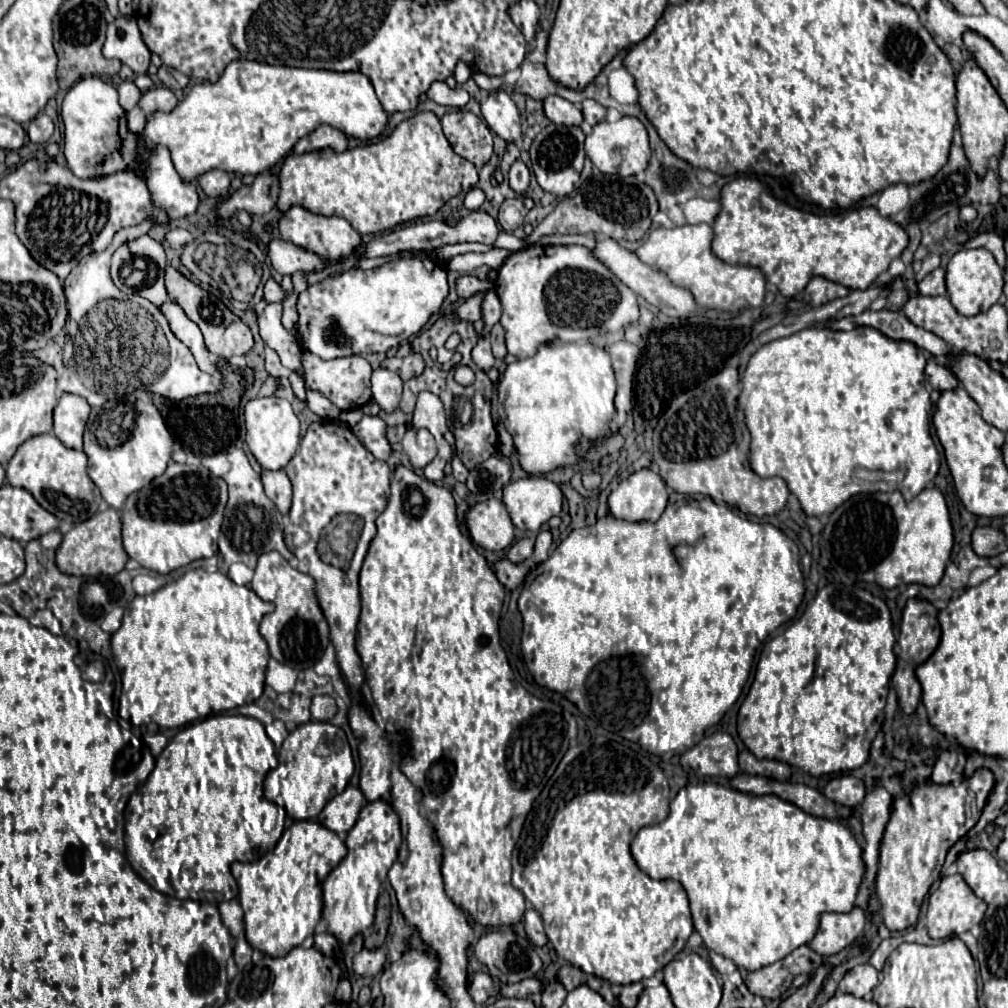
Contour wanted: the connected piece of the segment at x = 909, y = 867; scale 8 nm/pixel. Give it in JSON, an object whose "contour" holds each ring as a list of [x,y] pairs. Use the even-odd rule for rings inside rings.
{"contour":[[[981,767],[973,777],[963,777],[959,783],[919,783],[911,793],[893,799],[875,877],[875,895],[883,907],[883,923],[889,931],[905,931],[917,921],[923,897],[939,879],[947,851],[975,827],[993,787],[993,771]]]}

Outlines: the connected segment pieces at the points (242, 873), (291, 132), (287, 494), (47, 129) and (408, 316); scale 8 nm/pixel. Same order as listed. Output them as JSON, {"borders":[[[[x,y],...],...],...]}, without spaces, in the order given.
{"borders":[[[[295,821],[273,851],[253,863],[233,863],[239,903],[245,911],[245,935],[251,947],[271,957],[283,957],[313,935],[322,918],[321,885],[327,873],[345,857],[345,843],[319,821]]],[[[237,59],[227,65],[219,81],[195,83],[191,91],[185,95],[185,99],[179,101],[171,113],[153,111],[147,117],[147,125],[139,135],[141,167],[147,165],[157,145],[161,145],[171,151],[175,169],[181,173],[183,181],[189,183],[214,168],[255,176],[275,167],[293,149],[297,139],[311,133],[321,123],[333,125],[349,137],[373,139],[387,125],[387,113],[383,111],[371,81],[359,71],[337,73],[337,71],[319,71],[319,69],[277,67],[249,59]]],[[[263,469],[261,479],[265,485],[265,495],[277,505],[277,509],[283,515],[287,515],[289,505],[291,505],[291,481],[285,475],[285,471],[283,469],[279,469],[279,471]]],[[[39,113],[39,115],[29,123],[27,135],[29,135],[29,139],[31,139],[33,143],[47,143],[49,137],[53,135],[53,121],[49,119],[49,115]]],[[[397,259],[381,267],[359,271],[351,269],[339,277],[327,277],[325,281],[307,287],[299,295],[299,327],[303,333],[303,345],[321,359],[337,359],[347,355],[383,353],[401,341],[415,337],[433,313],[437,313],[449,295],[447,269],[431,259]]]]}

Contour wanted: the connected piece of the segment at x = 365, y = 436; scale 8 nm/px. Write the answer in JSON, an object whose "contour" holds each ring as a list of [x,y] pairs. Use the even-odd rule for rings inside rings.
{"contour":[[[363,417],[353,431],[357,433],[357,437],[361,439],[361,443],[369,449],[369,443],[385,443],[385,423],[379,417]]]}

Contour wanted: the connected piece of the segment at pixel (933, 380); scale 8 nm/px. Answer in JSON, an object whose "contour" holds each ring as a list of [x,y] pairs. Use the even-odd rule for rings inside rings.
{"contour":[[[929,359],[929,361],[927,361],[925,375],[927,375],[927,381],[931,383],[931,387],[933,387],[933,389],[937,389],[937,391],[955,389],[955,387],[959,385],[959,381],[957,381],[955,373],[953,373],[949,367],[945,367],[945,365],[937,363],[935,359]]]}

